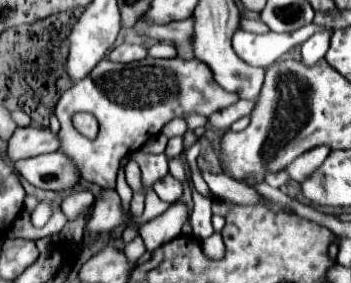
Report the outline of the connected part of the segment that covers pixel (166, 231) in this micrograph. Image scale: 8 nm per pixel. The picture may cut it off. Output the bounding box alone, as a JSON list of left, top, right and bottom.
[140,200,188,252]

